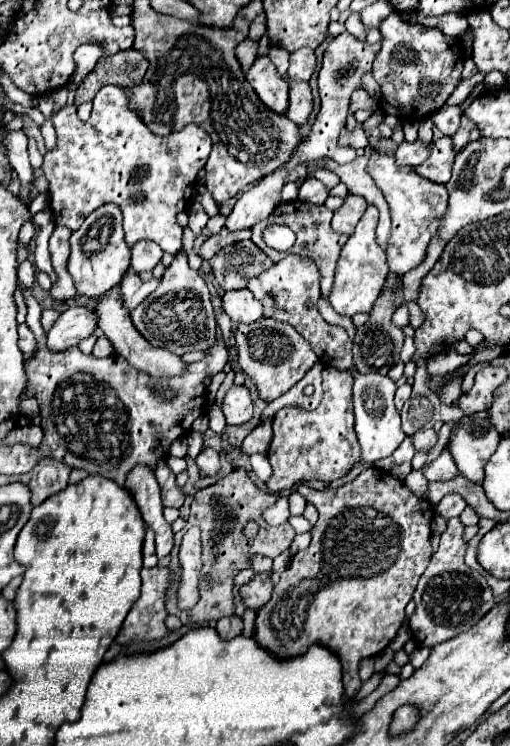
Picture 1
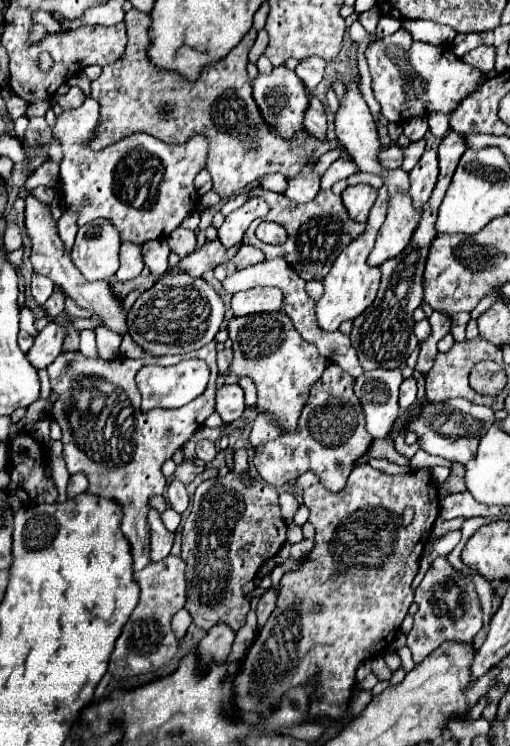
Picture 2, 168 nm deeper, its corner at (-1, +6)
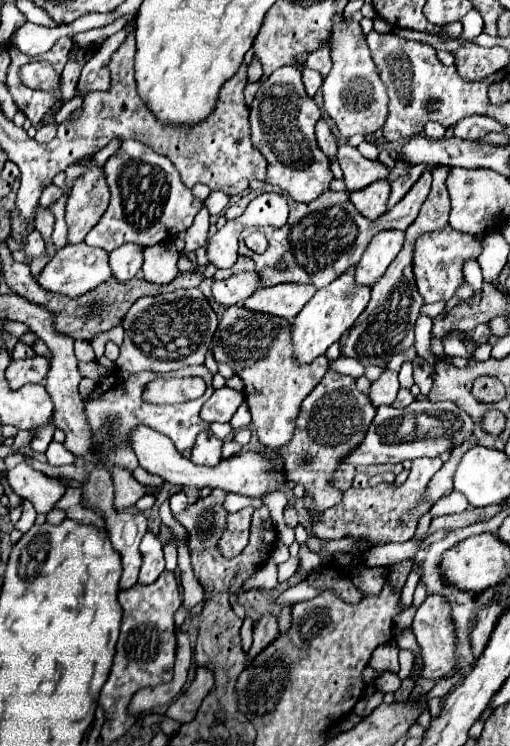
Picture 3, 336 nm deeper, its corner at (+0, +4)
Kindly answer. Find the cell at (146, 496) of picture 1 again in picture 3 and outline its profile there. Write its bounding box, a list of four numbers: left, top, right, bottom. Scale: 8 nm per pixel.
[138,532,164,584]

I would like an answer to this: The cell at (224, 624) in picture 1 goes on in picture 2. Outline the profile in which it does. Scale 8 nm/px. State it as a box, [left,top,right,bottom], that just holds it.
[199,626,235,662]

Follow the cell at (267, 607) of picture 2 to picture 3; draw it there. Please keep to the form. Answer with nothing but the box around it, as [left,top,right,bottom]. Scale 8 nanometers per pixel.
[248,616,278,662]

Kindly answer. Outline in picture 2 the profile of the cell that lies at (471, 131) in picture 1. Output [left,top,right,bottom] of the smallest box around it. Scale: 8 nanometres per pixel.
[351,130,467,370]

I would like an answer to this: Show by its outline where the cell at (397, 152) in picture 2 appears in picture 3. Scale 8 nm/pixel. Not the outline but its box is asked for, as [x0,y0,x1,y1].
[338,144,390,192]

